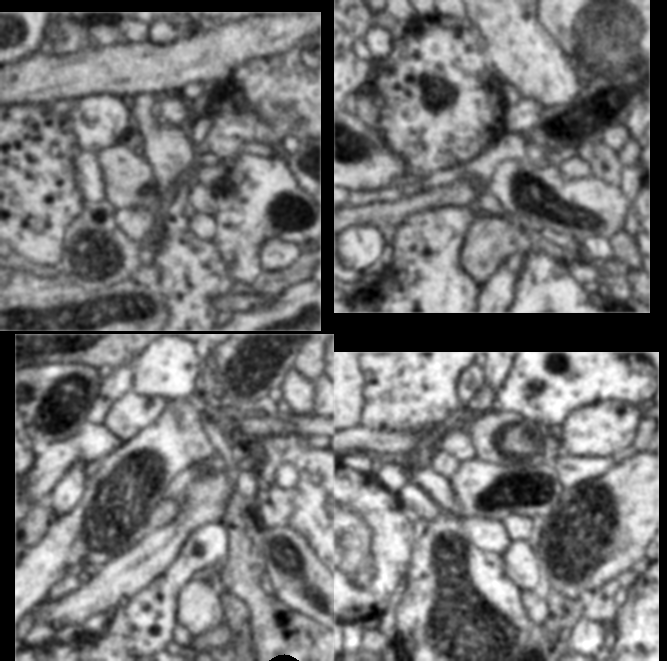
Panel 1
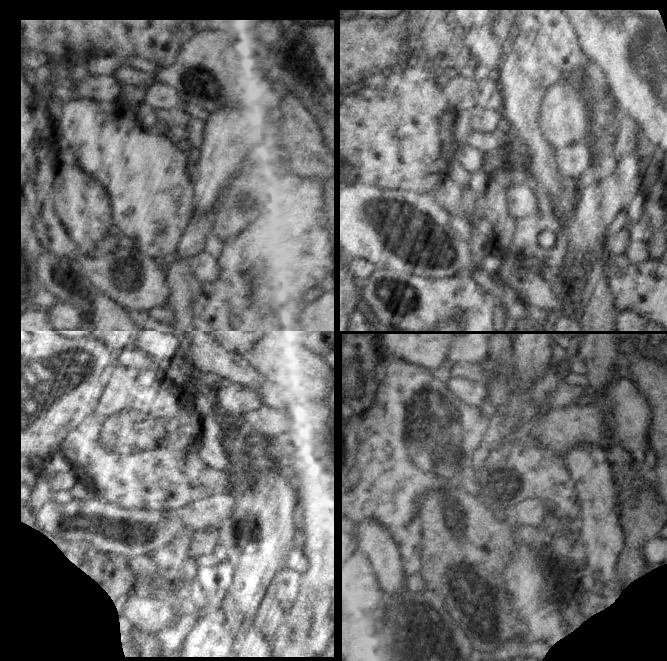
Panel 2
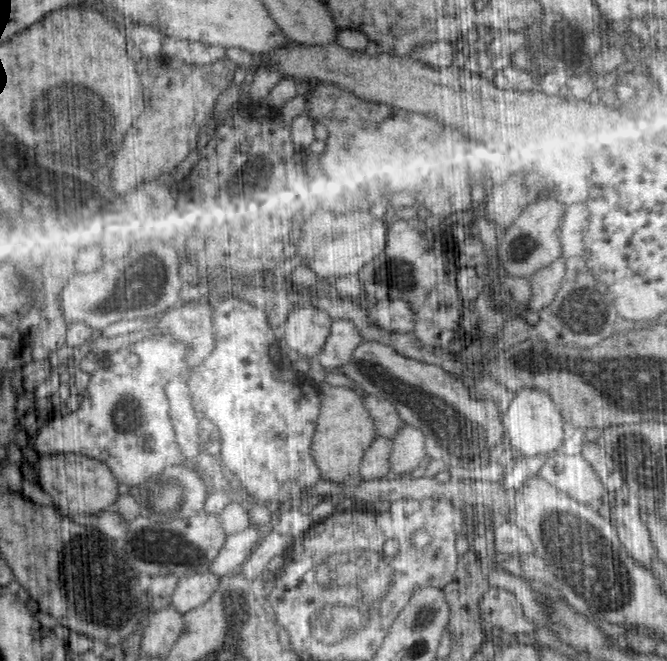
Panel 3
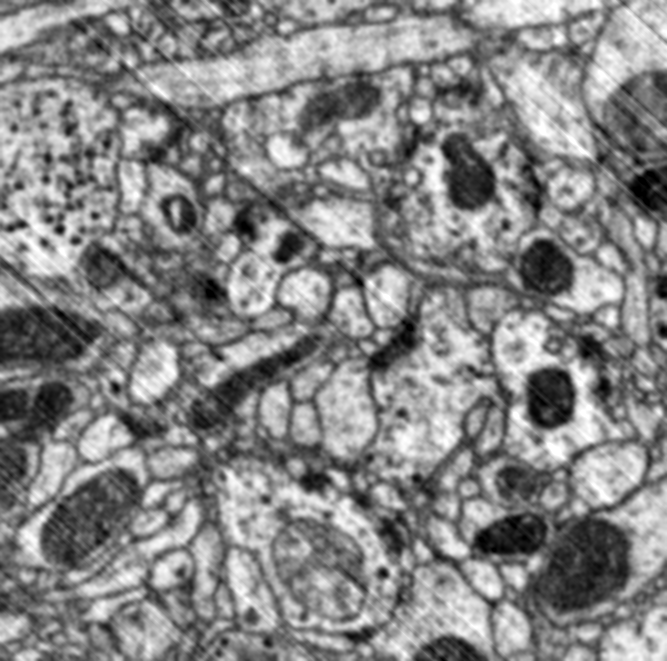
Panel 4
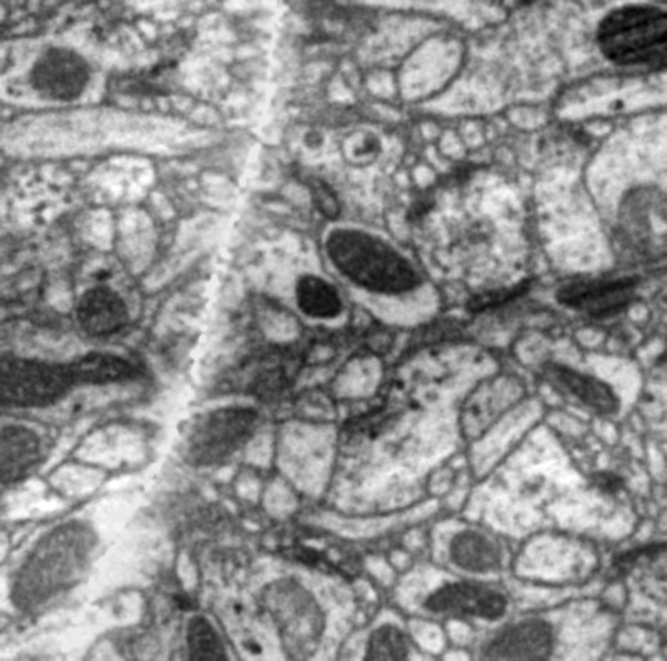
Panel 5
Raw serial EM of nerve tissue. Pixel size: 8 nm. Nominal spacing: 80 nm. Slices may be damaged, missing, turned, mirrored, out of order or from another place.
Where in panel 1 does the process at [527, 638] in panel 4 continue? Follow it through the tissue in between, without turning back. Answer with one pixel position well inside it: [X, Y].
[521, 566]

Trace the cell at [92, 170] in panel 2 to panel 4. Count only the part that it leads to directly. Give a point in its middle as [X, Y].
[557, 407]

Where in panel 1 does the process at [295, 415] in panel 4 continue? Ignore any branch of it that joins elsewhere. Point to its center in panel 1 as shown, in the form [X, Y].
[330, 402]

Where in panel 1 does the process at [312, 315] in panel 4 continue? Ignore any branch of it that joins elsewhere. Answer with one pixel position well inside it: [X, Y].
[276, 255]

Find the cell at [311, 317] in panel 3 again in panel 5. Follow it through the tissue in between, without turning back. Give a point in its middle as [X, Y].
[360, 380]

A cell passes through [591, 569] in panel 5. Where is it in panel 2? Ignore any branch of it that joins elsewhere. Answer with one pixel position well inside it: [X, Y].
[84, 206]

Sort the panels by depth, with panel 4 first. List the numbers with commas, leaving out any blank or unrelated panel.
4, 3, 1, 5, 2

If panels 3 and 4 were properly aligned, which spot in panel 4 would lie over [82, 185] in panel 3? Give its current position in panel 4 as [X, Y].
[635, 180]

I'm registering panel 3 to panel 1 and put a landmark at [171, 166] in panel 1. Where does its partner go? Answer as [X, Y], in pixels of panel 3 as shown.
[501, 222]

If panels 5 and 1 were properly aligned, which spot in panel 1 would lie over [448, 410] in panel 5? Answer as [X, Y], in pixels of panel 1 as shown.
[450, 268]

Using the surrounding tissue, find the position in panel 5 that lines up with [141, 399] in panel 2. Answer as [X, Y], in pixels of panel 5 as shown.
[326, 601]

